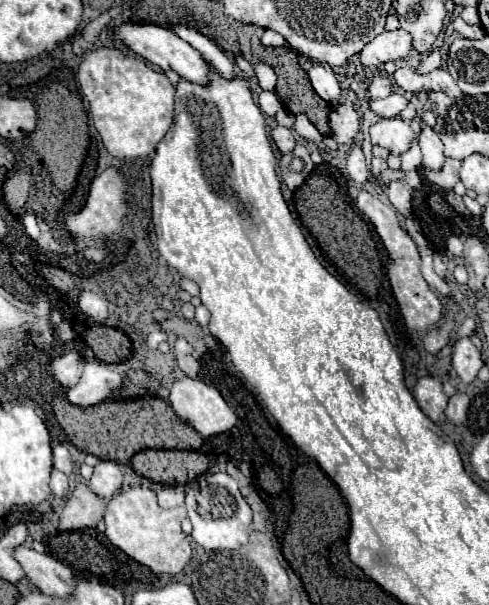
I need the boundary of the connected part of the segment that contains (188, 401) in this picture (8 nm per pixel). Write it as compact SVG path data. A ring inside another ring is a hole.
M184 377L180 381L176 381L170 389L170 405L174 409L174 413L188 423L190 427L194 427L202 437L212 437L224 431L230 431L236 425L236 415L234 411L228 407L228 403L224 401L224 397L220 395L220 391L212 385L206 385L200 379L190 379Z

